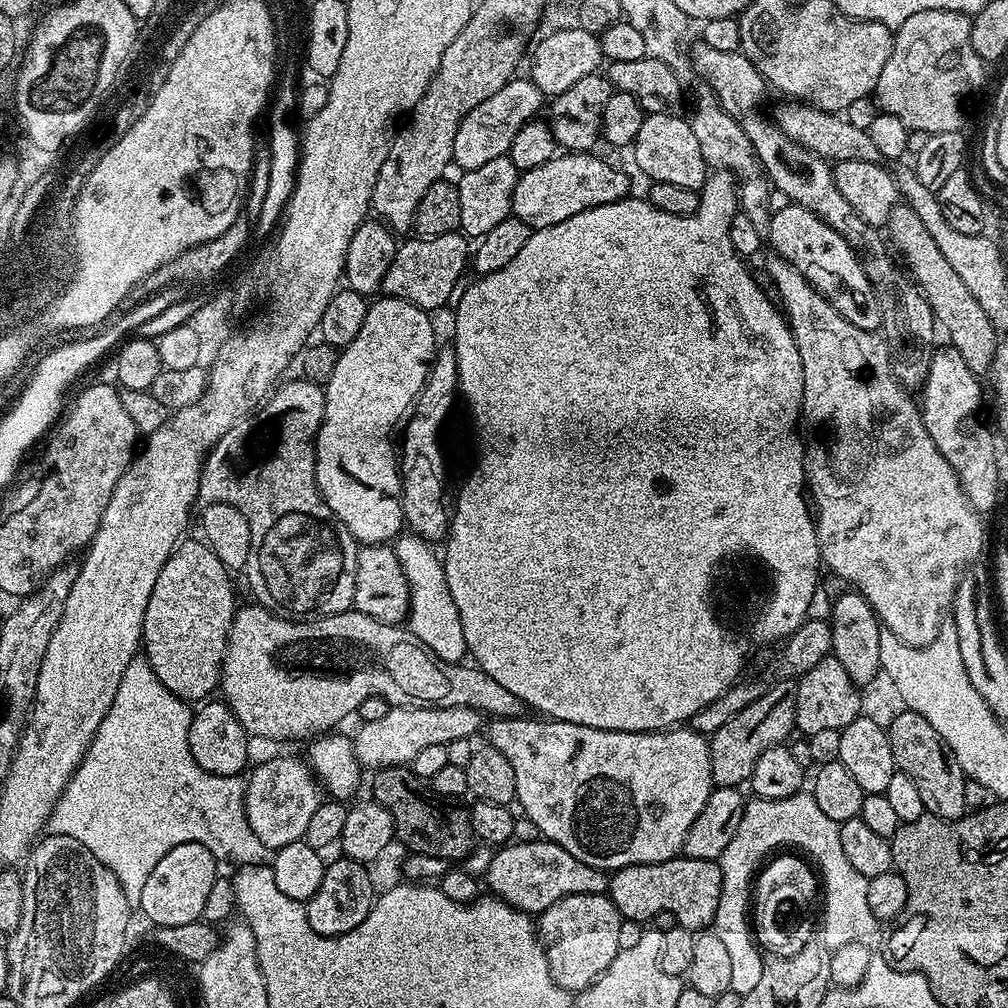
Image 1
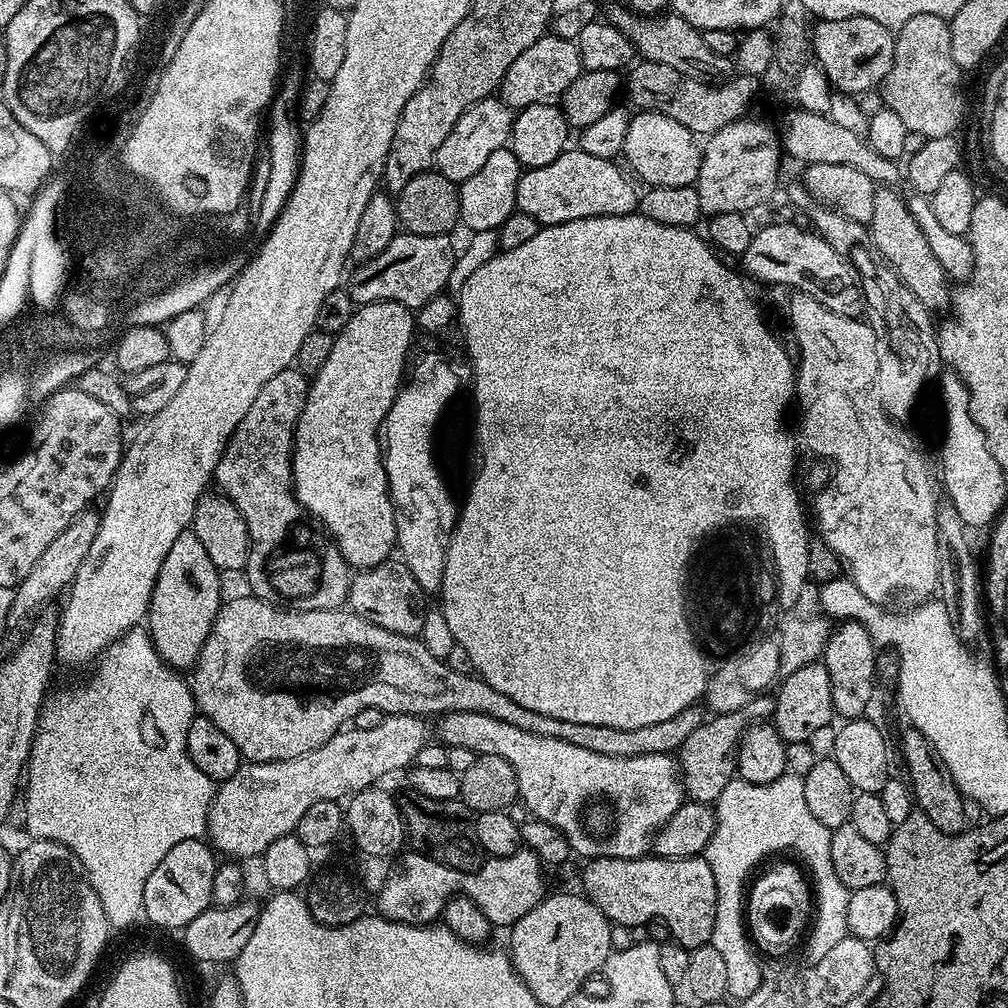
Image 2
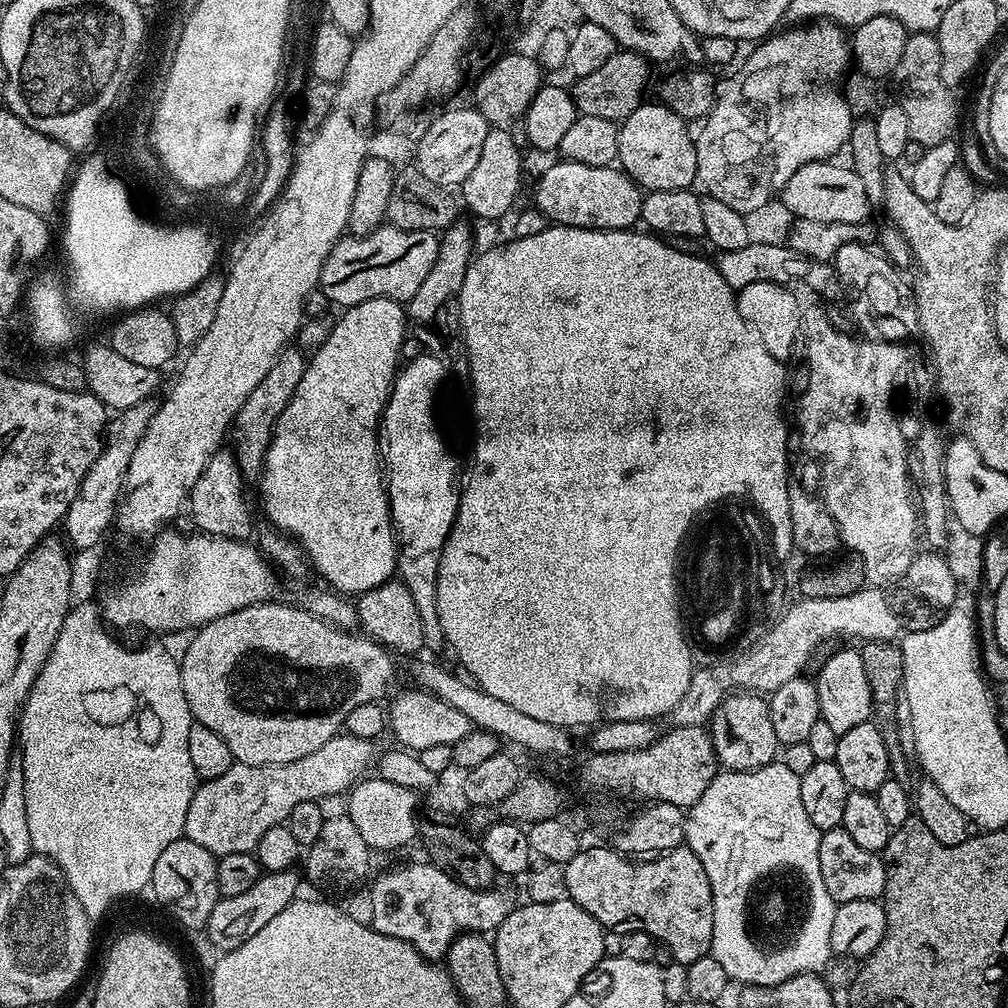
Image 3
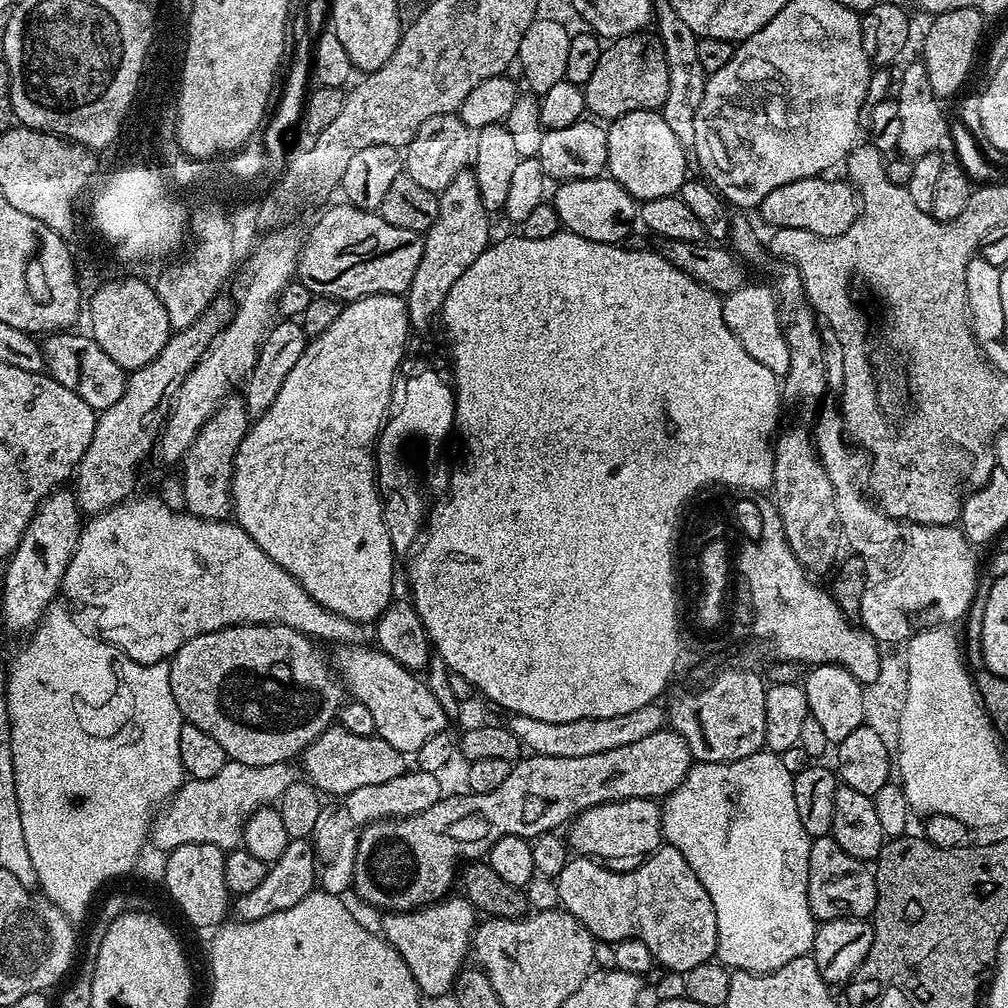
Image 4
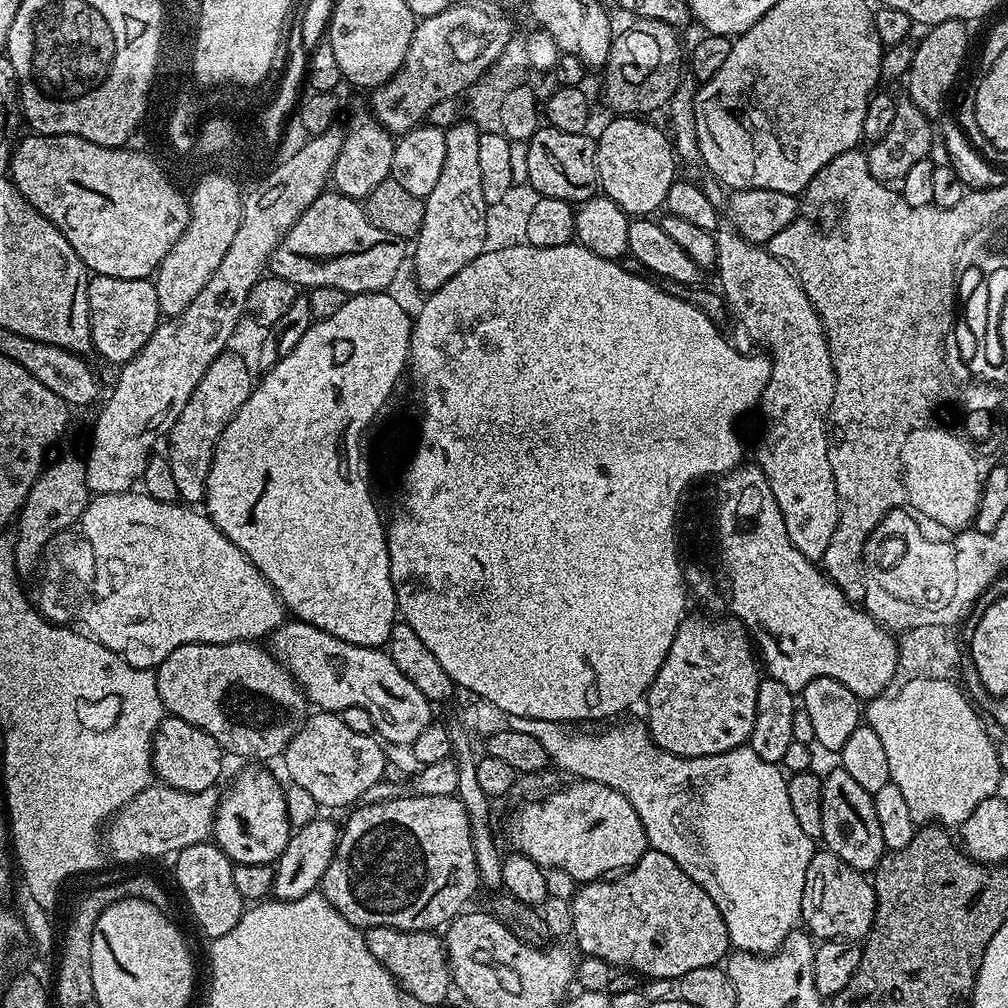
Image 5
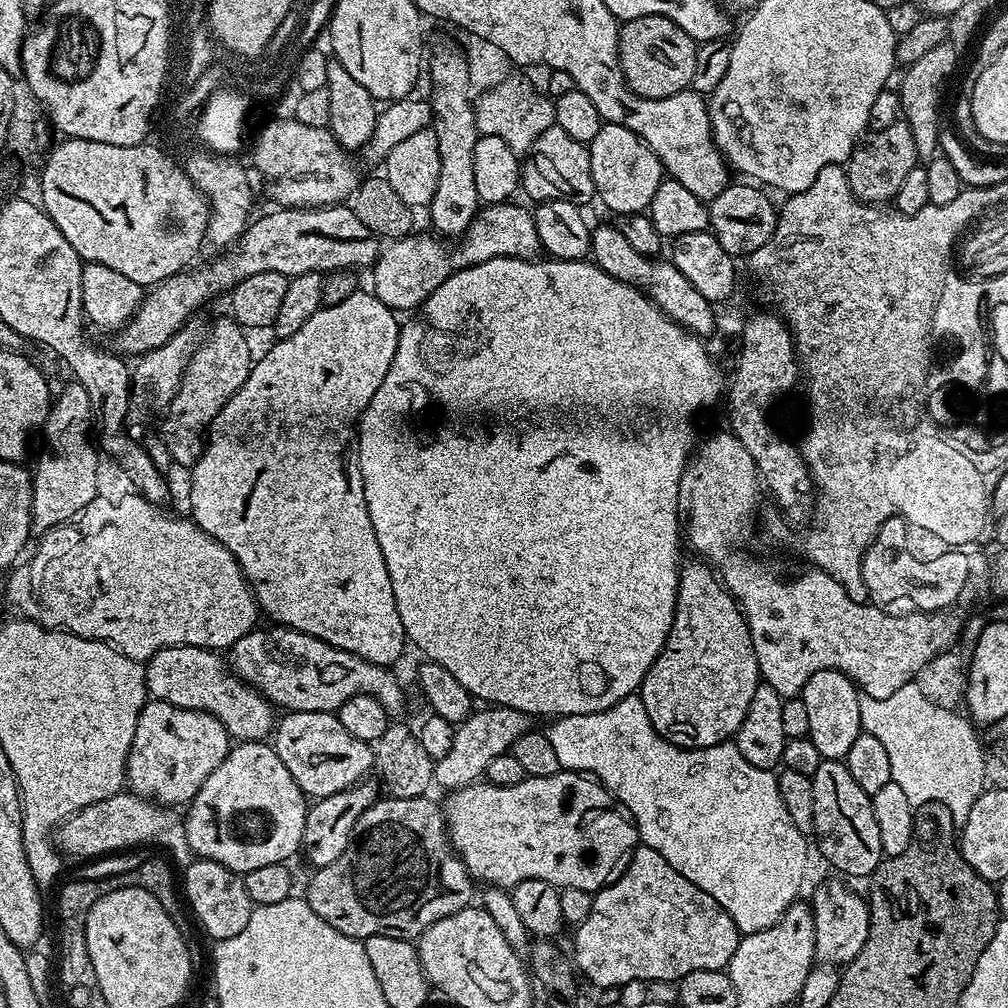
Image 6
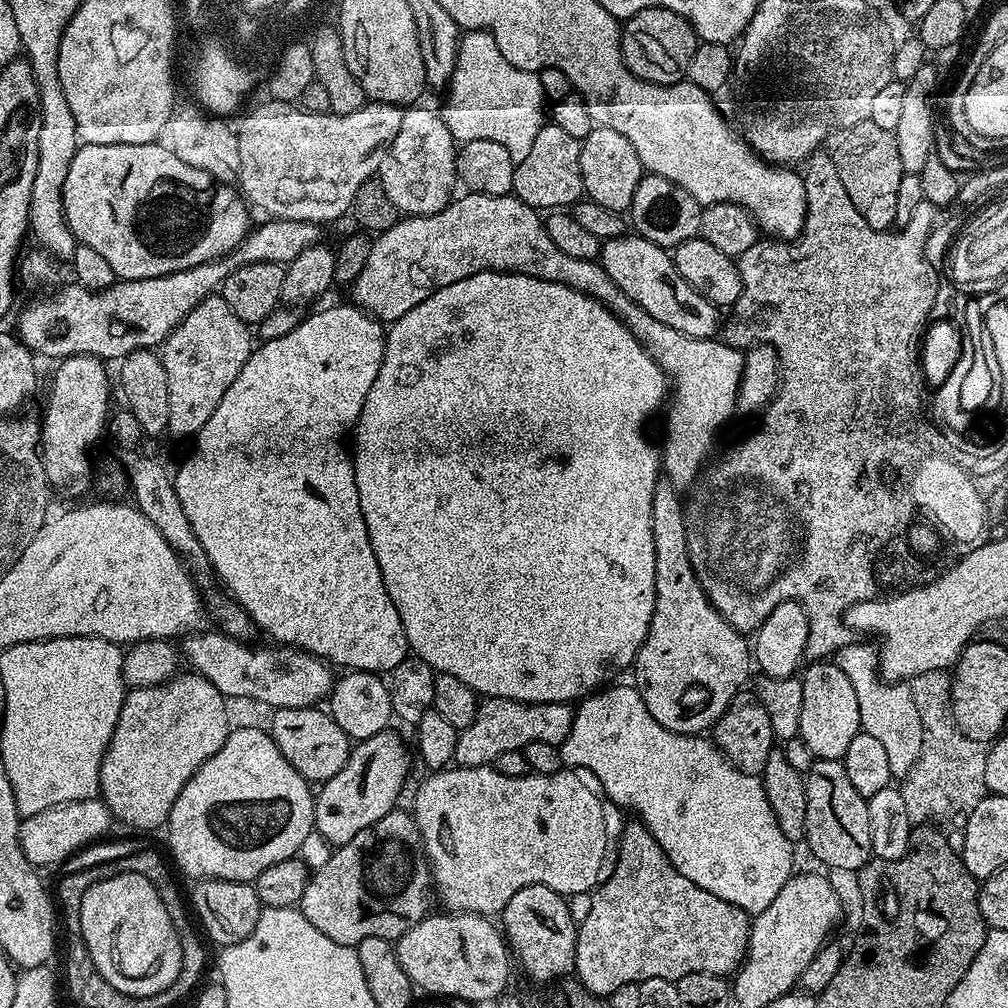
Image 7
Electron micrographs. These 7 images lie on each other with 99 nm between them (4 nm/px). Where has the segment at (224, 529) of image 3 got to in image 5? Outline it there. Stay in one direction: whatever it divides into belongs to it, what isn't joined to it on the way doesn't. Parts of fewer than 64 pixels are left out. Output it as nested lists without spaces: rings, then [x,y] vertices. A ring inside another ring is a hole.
[[[233,350],[224,351],[202,374],[202,382],[194,386],[190,402],[182,406],[182,414],[168,431],[166,457],[174,474],[179,499],[188,506],[200,506],[205,503],[208,494],[208,475],[212,459],[216,453],[216,444],[220,441],[222,430],[234,418],[236,411],[250,398],[254,387],[254,375],[248,364]]]

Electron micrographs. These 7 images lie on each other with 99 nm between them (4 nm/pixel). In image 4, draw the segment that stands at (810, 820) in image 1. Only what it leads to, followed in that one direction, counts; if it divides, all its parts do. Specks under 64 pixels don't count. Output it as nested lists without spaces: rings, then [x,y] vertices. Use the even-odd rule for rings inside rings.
[[[761,750],[750,754],[741,760],[735,760],[729,764],[702,764],[693,763],[692,769],[688,771],[688,777],[672,791],[669,796],[663,797],[662,826],[664,827],[664,840],[672,844],[682,858],[698,874],[698,882],[706,886],[706,894],[710,894],[710,902],[714,902],[714,910],[718,918],[718,942],[716,943],[716,956],[719,963],[729,970],[738,972],[773,972],[786,962],[794,962],[794,958],[807,956],[811,953],[812,943],[816,937],[818,921],[815,914],[810,910],[808,901],[808,867],[810,866],[810,846],[812,840],[802,830],[802,822],[798,819],[798,806],[794,802],[793,775],[786,770],[781,757],[777,753]]]

